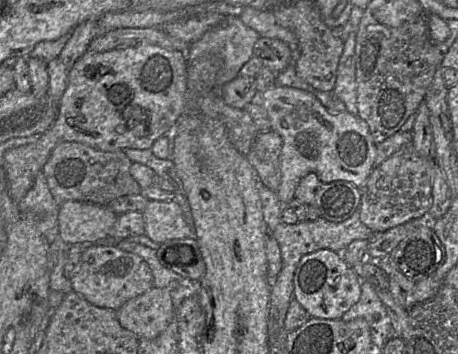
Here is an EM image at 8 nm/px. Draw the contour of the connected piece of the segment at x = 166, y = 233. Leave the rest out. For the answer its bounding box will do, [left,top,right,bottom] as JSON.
[142,200,194,243]

